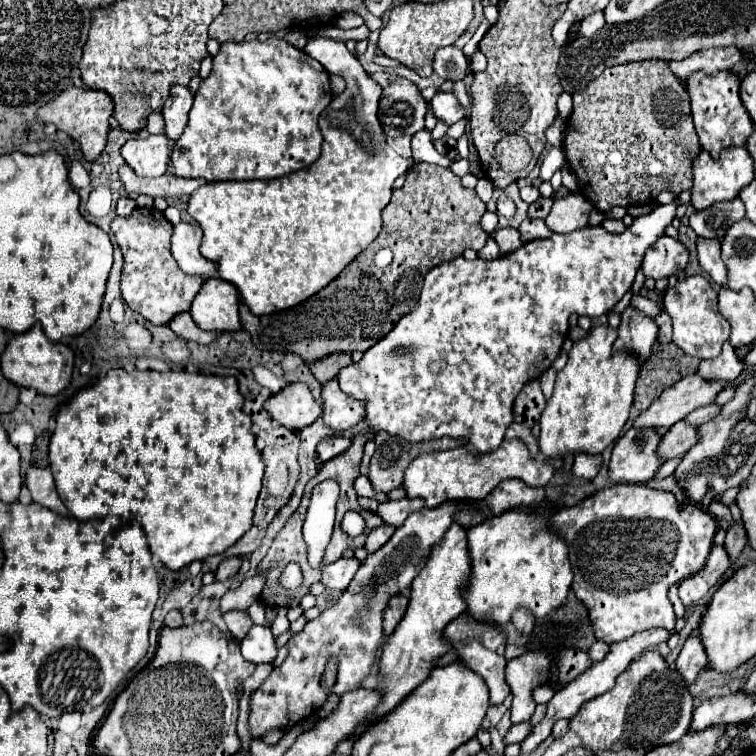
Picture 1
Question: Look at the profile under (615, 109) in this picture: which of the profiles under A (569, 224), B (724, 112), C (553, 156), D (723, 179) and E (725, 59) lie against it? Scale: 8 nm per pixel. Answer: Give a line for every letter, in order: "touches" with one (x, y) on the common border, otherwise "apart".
A: touches (586, 198)
B: touches (692, 117)
C: touches (564, 155)
D: touches (691, 168)
E: touches (675, 74)

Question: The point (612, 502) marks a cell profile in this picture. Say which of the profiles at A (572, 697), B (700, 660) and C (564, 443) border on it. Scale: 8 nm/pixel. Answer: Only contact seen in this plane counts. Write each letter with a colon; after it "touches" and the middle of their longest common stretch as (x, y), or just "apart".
A: touches (640, 631)
B: apart
C: apart

